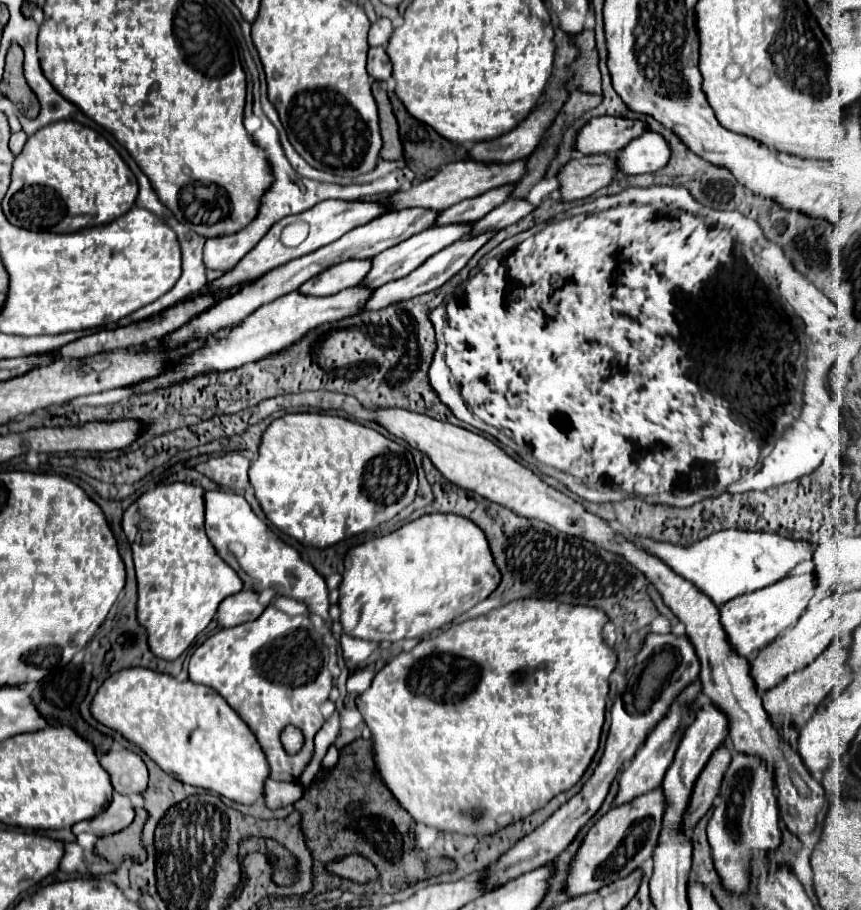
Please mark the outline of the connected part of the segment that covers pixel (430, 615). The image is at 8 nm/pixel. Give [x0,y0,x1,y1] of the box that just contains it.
[338,513,502,643]

